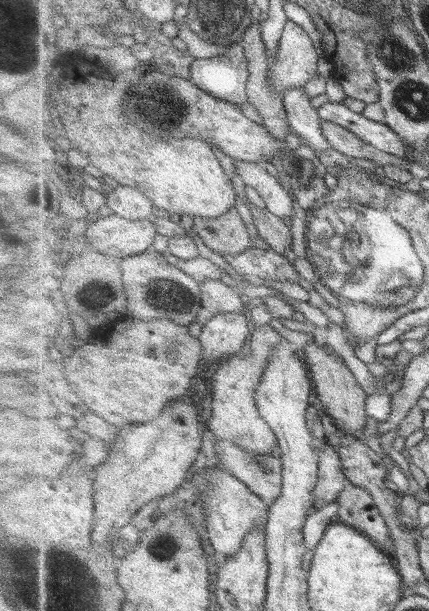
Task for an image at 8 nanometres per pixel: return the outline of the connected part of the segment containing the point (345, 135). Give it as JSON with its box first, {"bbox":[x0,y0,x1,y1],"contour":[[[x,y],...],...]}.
{"bbox":[323,121,413,172],"contour":[[[331,121],[323,122],[324,134],[331,143],[331,147],[347,157],[366,159],[381,164],[381,166],[397,166],[412,172],[413,161],[409,157],[401,158],[385,153],[370,145],[362,137],[350,129]]]}

